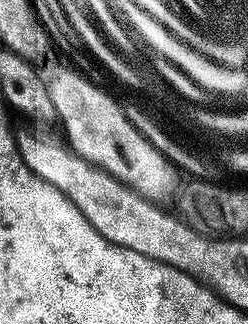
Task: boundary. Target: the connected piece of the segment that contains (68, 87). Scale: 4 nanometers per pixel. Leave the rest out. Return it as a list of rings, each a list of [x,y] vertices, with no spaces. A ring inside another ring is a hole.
[[[71,71],[60,73],[48,84],[54,115],[59,121],[62,119],[68,147],[78,156],[83,156],[90,164],[94,164],[95,167],[118,180],[125,188],[130,188],[136,195],[142,196],[144,200],[162,202],[160,200],[168,199],[178,188],[179,173],[175,166],[170,163],[165,153],[155,148],[152,142],[146,140],[145,134],[132,124],[125,114],[123,105],[117,99],[114,101],[104,89],[97,88],[100,86],[88,80],[81,71]]]

